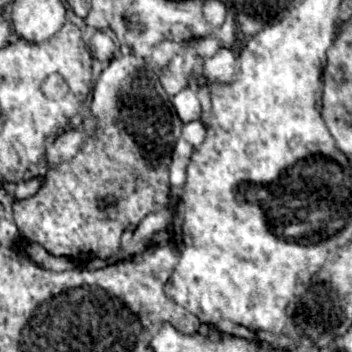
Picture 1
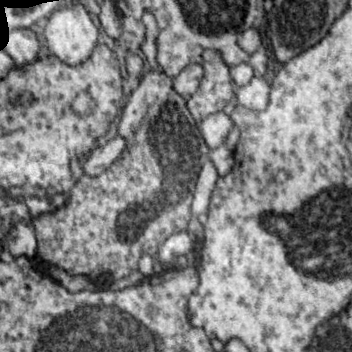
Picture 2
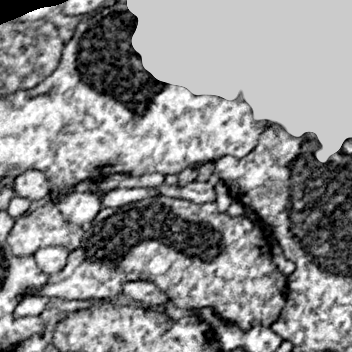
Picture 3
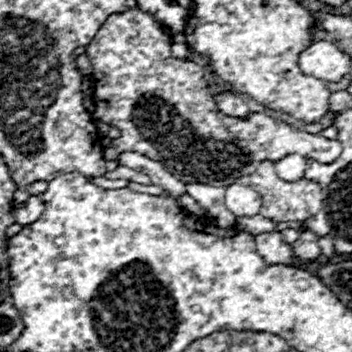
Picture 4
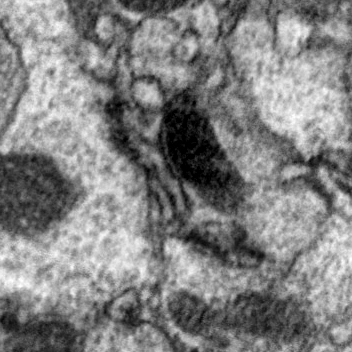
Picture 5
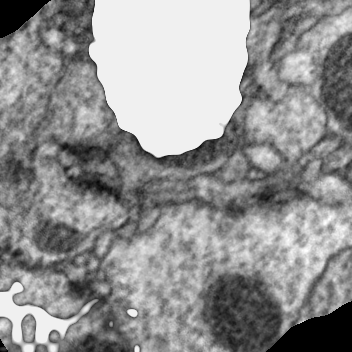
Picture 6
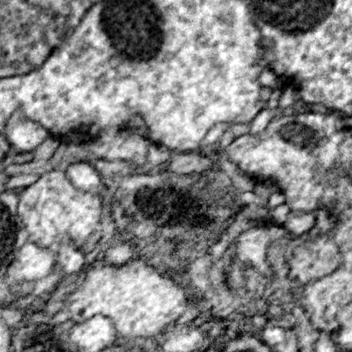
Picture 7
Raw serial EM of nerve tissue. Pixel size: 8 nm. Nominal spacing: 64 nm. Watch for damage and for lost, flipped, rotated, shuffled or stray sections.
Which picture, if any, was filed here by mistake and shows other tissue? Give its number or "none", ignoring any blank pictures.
none

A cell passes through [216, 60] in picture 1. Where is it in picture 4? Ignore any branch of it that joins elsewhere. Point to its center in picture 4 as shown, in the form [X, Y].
[269, 247]

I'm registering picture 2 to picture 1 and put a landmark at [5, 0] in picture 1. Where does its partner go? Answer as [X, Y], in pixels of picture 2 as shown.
[39, 15]

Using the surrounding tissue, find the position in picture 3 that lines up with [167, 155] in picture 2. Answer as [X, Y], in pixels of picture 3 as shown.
[126, 242]

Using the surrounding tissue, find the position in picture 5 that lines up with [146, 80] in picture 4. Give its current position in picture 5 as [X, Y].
[261, 200]

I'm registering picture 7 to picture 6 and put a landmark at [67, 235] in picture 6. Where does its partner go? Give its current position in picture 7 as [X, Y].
[294, 137]

